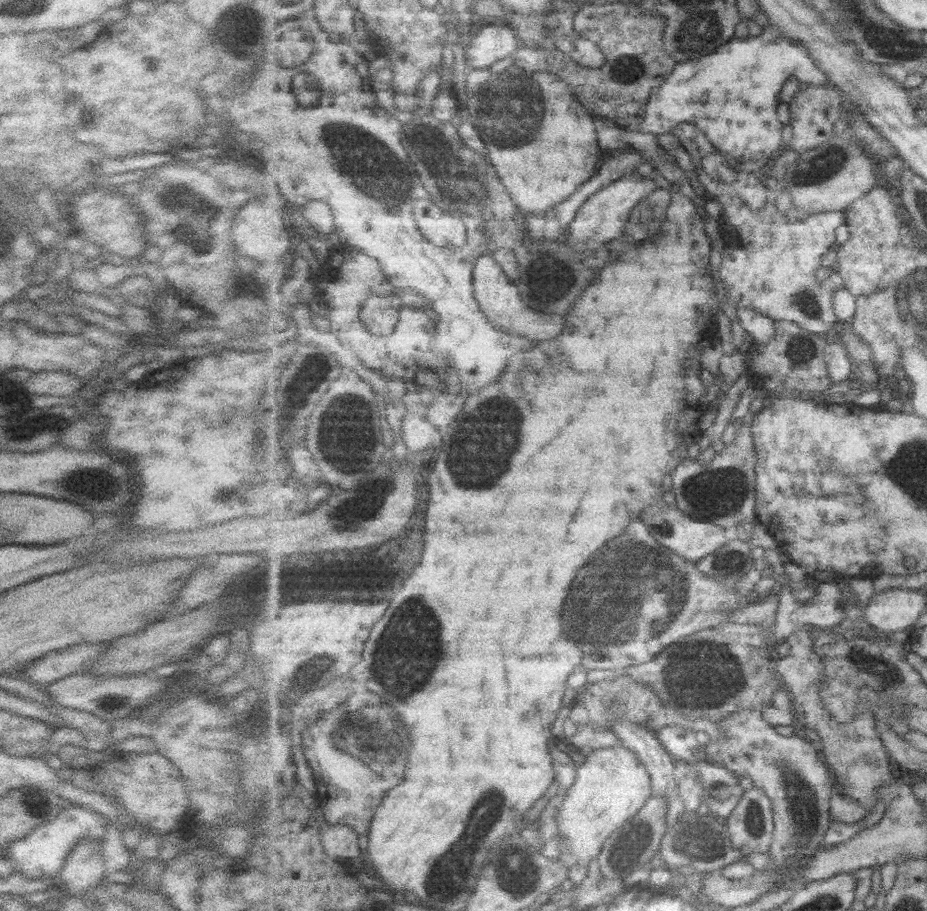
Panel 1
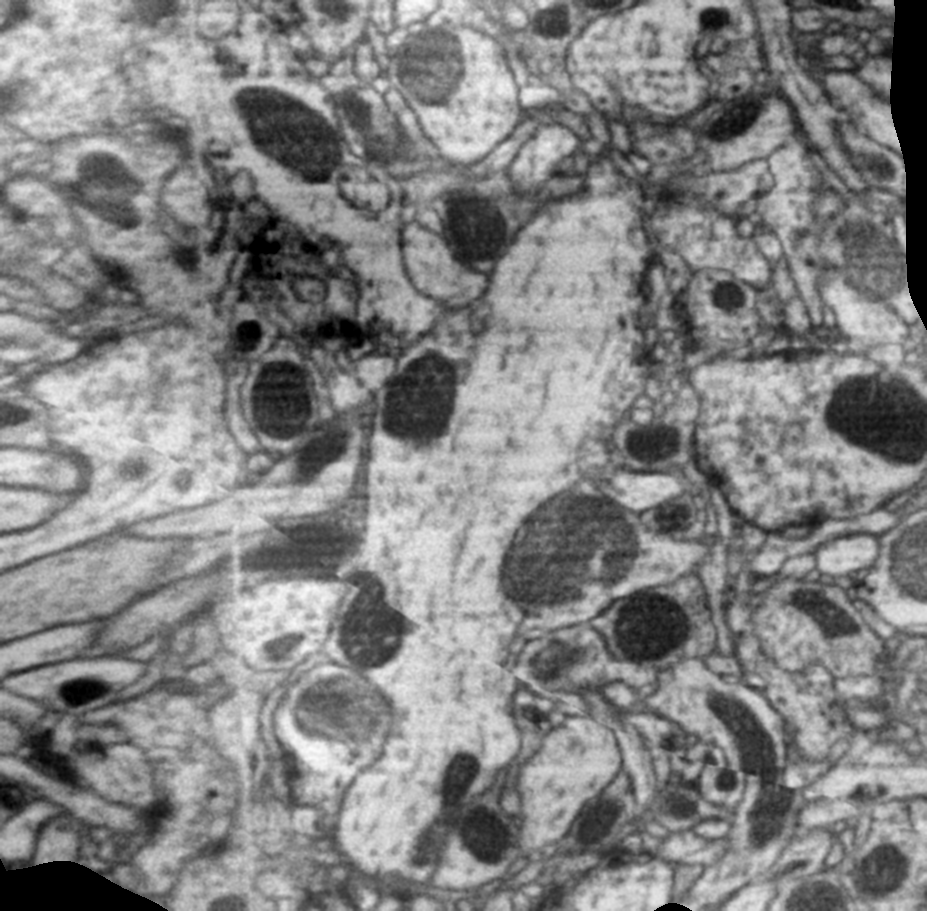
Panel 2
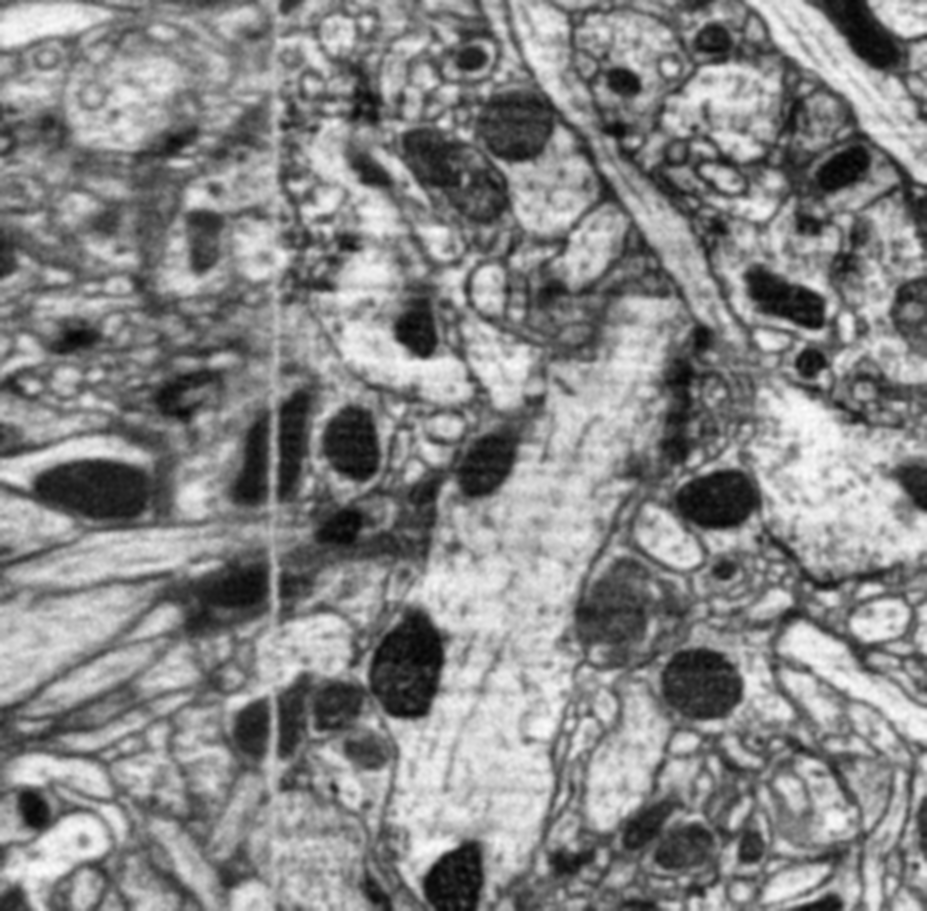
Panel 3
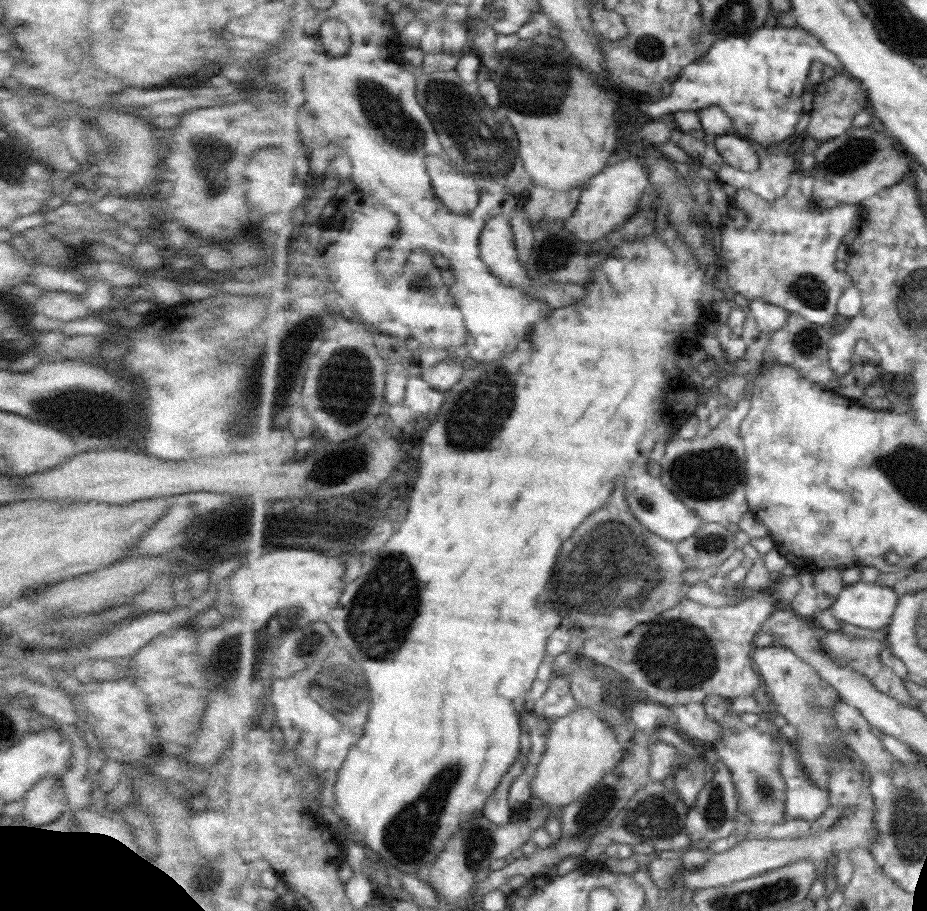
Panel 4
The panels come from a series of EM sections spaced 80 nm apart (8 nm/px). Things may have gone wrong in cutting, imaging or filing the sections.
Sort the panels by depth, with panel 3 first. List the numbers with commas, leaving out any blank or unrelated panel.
3, 4, 1, 2

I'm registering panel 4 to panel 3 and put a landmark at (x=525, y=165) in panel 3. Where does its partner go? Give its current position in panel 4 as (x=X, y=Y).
(x=543, y=124)

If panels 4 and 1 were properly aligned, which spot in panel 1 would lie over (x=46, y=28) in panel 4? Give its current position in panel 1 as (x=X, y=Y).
(x=20, y=104)

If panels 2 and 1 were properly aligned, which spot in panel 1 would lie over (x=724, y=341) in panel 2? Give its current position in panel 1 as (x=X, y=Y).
(x=790, y=392)

